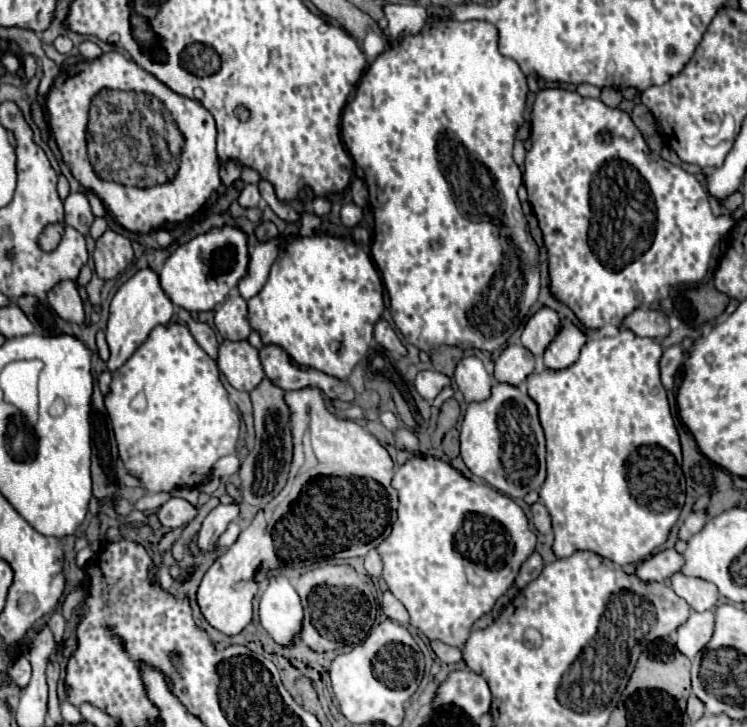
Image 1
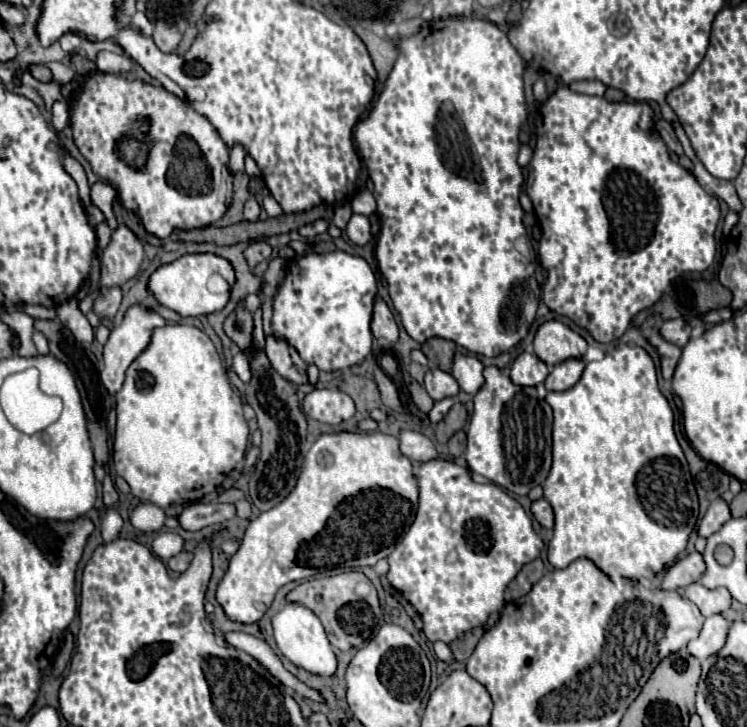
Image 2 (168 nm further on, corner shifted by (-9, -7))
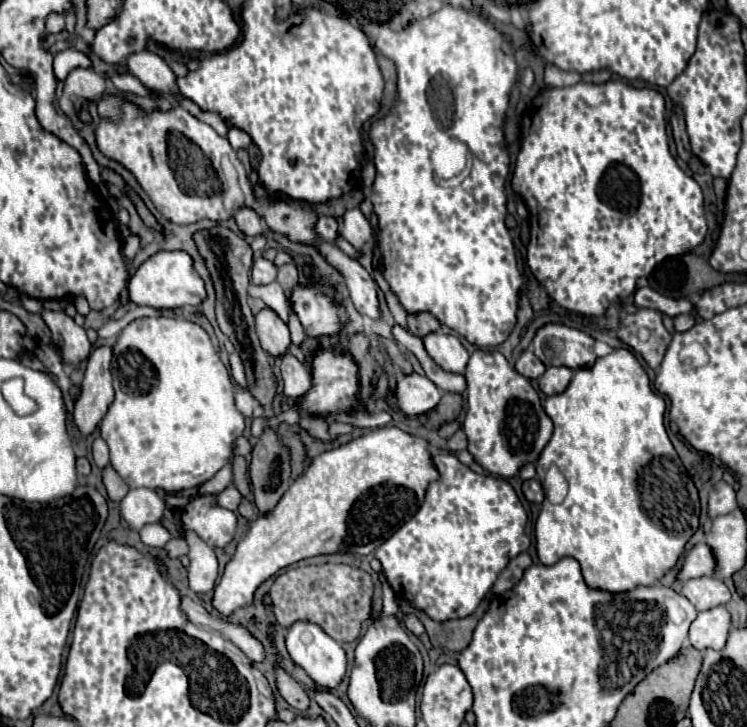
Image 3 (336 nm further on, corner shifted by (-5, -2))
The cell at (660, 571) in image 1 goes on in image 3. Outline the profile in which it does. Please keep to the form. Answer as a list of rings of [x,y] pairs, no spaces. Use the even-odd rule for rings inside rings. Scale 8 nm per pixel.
[[[699,542],[685,556],[685,562],[683,562],[681,570],[677,572],[677,580],[685,582],[685,580],[691,580],[691,578],[713,576],[713,570],[715,570],[713,554],[711,554],[711,550],[707,550],[707,544]]]

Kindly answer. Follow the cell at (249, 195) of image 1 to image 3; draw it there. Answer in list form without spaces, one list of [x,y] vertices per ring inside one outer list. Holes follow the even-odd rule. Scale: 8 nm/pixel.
[[[247,206],[239,208],[235,212],[235,220],[237,220],[237,226],[241,228],[241,232],[245,232],[247,236],[261,234],[261,218],[253,208],[247,208]]]

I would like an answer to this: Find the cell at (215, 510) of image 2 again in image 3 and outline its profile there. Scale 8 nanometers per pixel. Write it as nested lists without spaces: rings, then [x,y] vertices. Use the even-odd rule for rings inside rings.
[[[229,486],[229,488],[225,488],[221,494],[217,494],[215,502],[217,502],[221,508],[227,508],[227,510],[231,510],[231,512],[237,512],[237,506],[239,506],[239,502],[241,502],[241,494],[239,494],[233,486]]]

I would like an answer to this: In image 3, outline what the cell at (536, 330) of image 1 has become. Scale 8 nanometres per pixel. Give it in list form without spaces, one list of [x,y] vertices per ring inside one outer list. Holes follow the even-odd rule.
[[[545,324],[537,330],[535,338],[533,338],[533,352],[535,356],[545,364],[545,366],[569,366],[569,368],[583,368],[583,366],[591,366],[595,362],[595,354],[591,352],[593,346],[593,338],[581,330],[569,328],[565,324]]]

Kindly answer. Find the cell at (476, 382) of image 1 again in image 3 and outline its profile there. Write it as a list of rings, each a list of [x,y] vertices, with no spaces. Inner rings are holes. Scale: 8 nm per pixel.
[[[433,332],[423,338],[427,354],[447,372],[453,374],[465,374],[467,362],[469,362],[469,352],[463,348],[463,344],[451,336],[451,334],[441,334]]]

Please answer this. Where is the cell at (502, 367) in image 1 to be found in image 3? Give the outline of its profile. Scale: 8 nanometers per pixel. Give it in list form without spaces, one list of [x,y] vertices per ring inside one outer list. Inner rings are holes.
[[[523,350],[515,362],[515,370],[525,378],[539,378],[545,372],[545,366],[531,350]]]

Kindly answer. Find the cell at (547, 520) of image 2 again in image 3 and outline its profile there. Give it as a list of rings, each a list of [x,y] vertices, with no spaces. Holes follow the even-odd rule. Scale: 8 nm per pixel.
[[[539,480],[523,482],[523,496],[525,496],[531,504],[541,504],[545,496],[543,496],[543,488],[541,488]]]

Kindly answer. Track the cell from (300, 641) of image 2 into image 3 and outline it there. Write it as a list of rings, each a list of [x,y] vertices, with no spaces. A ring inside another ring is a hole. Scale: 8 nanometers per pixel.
[[[293,622],[287,628],[287,636],[285,636],[285,646],[287,652],[291,656],[291,660],[301,666],[315,684],[323,686],[323,688],[335,688],[341,678],[345,676],[345,668],[347,668],[347,660],[345,660],[345,652],[341,648],[339,642],[335,642],[333,638],[329,638],[321,626],[313,624],[313,622]]]

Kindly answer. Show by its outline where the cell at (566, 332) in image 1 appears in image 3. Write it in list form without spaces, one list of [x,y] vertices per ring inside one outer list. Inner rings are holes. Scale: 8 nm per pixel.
[[[551,366],[545,370],[545,374],[539,378],[539,388],[551,396],[551,394],[559,394],[567,388],[567,384],[571,382],[573,370],[567,366]]]

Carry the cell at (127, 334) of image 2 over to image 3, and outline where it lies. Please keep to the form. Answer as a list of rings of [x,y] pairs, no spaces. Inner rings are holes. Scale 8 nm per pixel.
[[[97,346],[89,356],[89,364],[81,384],[81,394],[73,410],[73,420],[83,432],[83,436],[89,436],[95,430],[109,404],[113,402],[115,392],[111,378],[111,356],[111,346]]]

